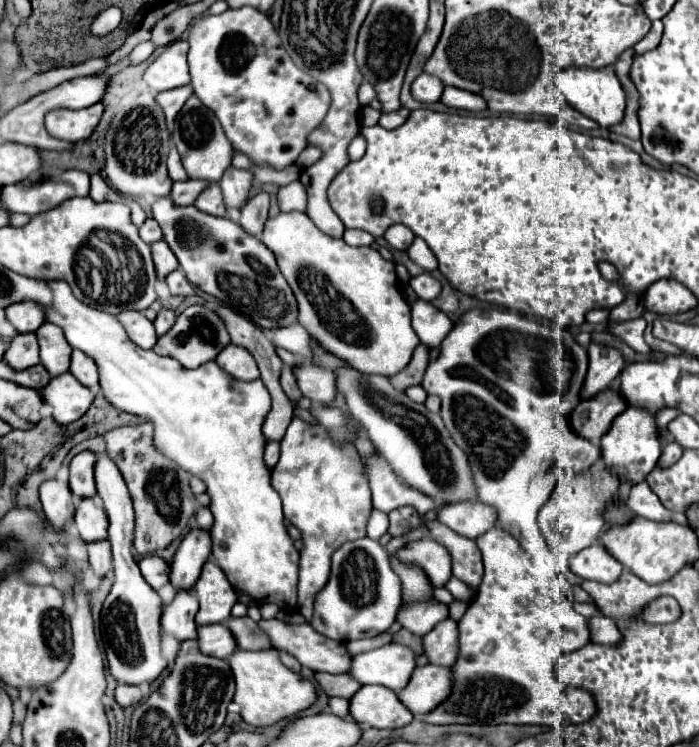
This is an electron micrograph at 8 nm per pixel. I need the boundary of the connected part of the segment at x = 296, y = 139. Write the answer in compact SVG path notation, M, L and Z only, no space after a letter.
M253 7L227 9L221 15L205 15L189 29L189 73L195 95L221 121L233 147L253 163L269 163L277 169L293 165L307 147L307 135L321 123L329 109L329 91L309 73L301 71L287 55L269 17Z

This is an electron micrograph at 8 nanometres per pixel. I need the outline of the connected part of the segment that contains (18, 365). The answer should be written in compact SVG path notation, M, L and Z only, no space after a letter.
M23 333L23 335L17 335L5 355L3 355L3 361L15 369L15 371L23 371L27 367L33 367L39 363L39 351L37 351L37 339L33 333Z

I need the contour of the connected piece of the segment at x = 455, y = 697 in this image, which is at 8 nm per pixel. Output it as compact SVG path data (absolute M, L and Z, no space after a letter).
M561 581L557 591L491 591L479 589L459 621L459 659L453 665L453 693L435 711L427 713L423 721L435 725L447 723L477 723L477 725L549 725L563 729L567 725L585 723L597 715L593 693L583 687L563 685L557 679L555 665L559 655L577 651L591 643L589 619L571 609L571 589Z

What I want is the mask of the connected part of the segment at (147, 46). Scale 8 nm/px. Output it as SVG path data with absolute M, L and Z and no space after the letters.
M139 43L131 53L129 53L129 61L131 65L137 65L137 63L143 63L151 53L153 53L153 43Z

